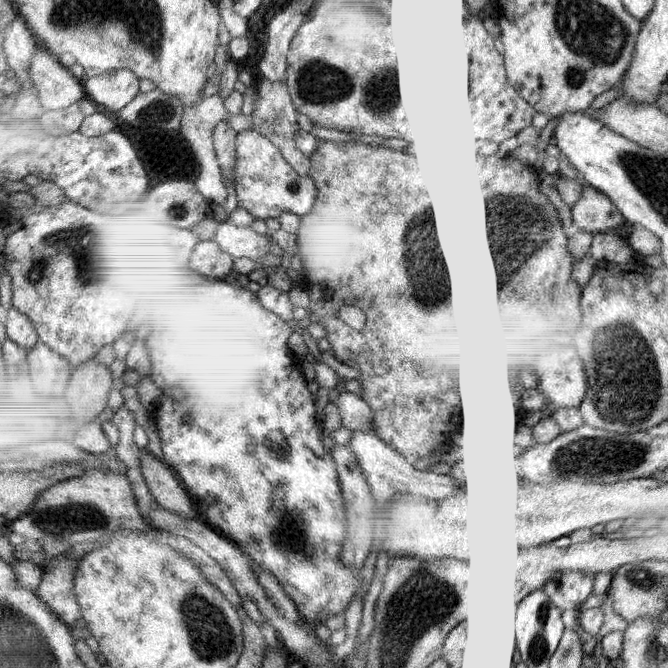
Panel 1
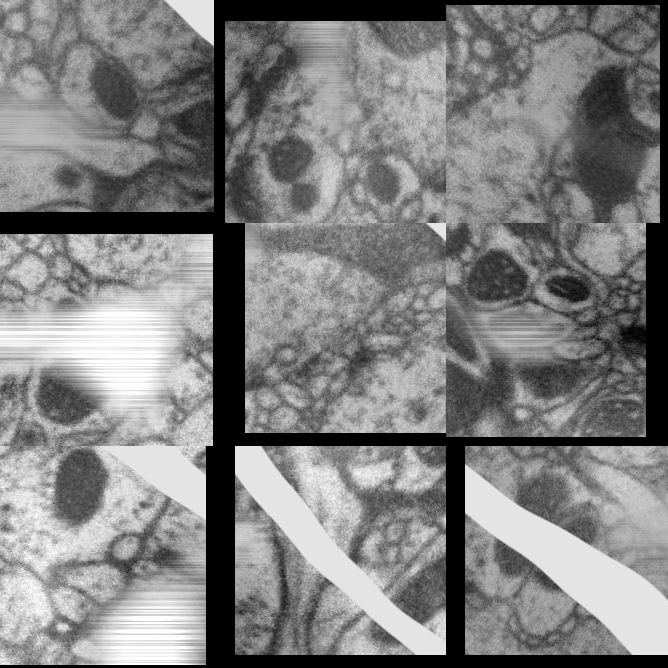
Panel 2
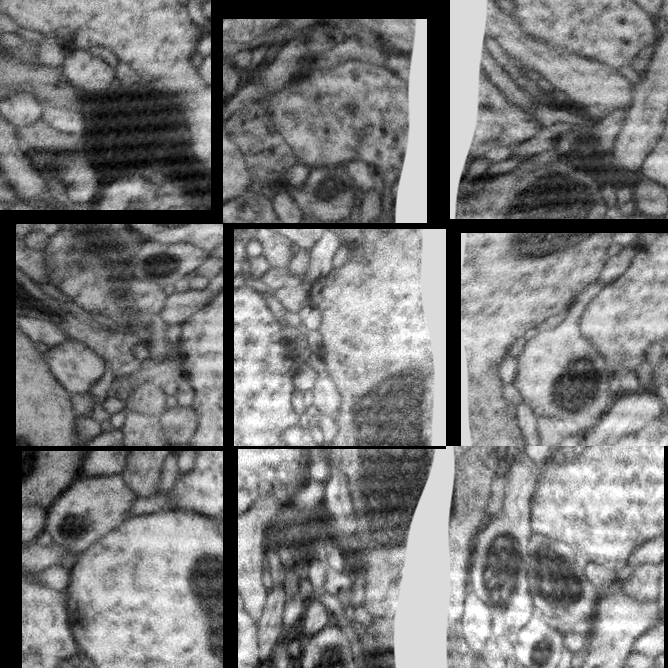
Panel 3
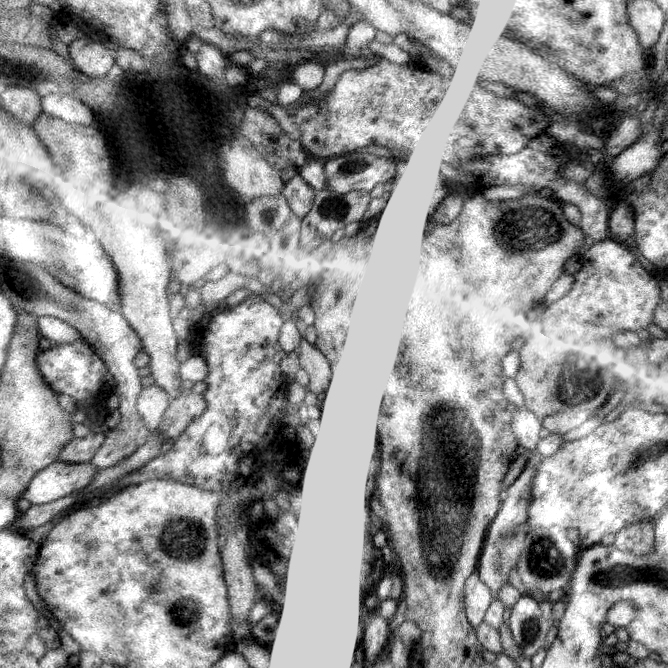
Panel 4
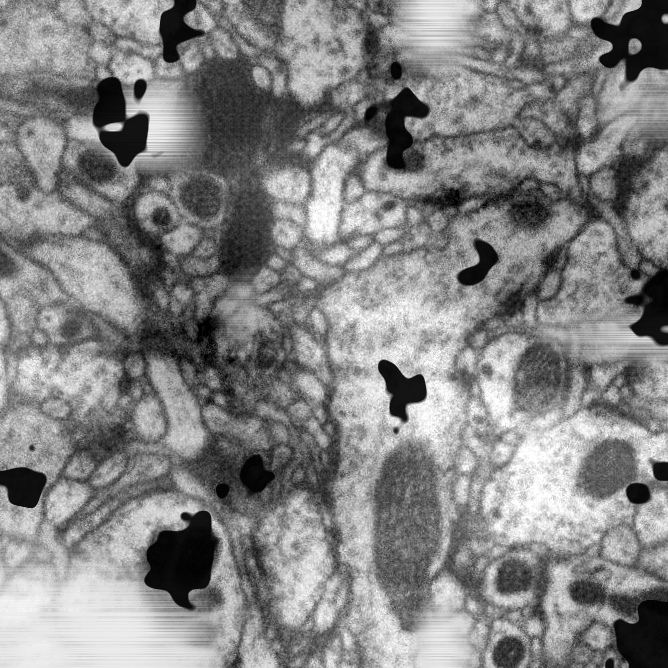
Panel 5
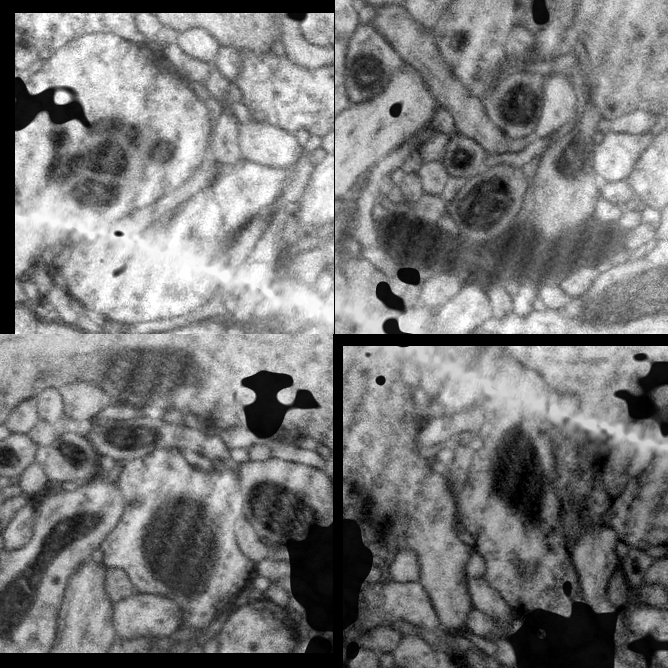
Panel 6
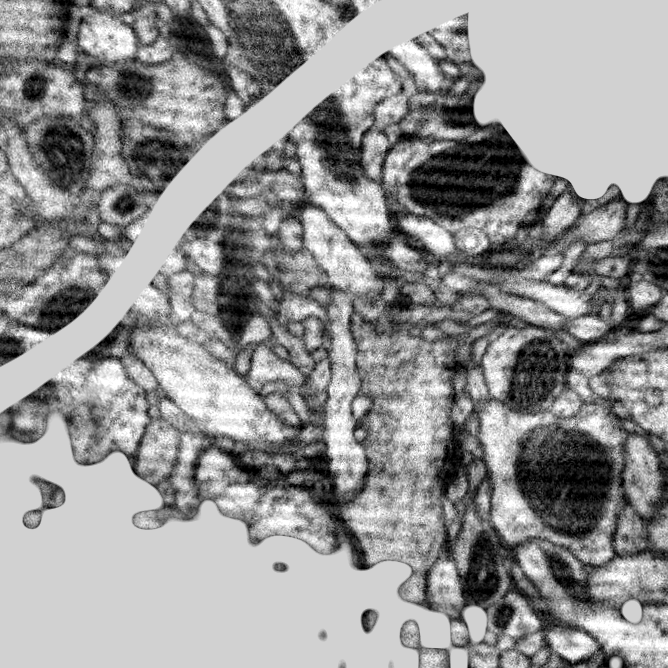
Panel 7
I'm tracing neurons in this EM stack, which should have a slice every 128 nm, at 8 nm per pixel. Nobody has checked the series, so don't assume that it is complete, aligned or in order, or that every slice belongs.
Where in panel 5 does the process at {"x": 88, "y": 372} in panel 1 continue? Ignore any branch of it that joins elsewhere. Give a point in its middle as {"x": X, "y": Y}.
{"x": 150, "y": 421}

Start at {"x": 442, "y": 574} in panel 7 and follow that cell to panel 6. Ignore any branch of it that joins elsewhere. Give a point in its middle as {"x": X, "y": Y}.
{"x": 82, "y": 402}

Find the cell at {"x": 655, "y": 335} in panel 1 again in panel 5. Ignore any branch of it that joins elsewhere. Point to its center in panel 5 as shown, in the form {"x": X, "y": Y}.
{"x": 596, "y": 286}

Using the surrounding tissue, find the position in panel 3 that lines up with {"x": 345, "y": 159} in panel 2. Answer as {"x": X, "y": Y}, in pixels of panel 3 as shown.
{"x": 339, "y": 160}

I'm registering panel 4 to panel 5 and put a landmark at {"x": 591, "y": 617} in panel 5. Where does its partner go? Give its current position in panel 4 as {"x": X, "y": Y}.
{"x": 600, "y": 598}

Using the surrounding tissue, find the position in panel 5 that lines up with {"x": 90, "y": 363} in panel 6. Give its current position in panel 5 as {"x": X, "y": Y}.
{"x": 403, "y": 580}

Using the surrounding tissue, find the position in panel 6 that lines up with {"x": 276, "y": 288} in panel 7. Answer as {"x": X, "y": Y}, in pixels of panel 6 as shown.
{"x": 402, "y": 261}

